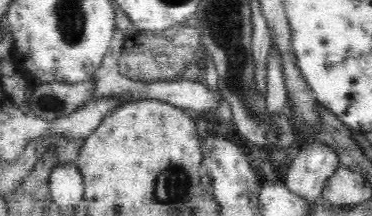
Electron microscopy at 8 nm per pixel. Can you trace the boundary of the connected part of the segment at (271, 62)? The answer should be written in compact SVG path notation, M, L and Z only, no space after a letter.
M272 43L267 59L266 106L269 115L279 115L289 109L286 87L282 72L282 57L276 45Z

